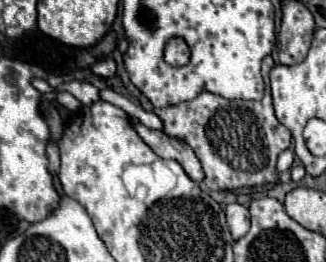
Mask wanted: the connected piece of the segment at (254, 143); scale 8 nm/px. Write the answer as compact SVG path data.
M263 59L263 79L267 83L265 97L261 101L243 101L243 99L223 99L213 93L203 93L193 101L155 109L155 113L163 119L163 131L171 137L183 139L195 151L197 159L203 165L205 179L203 183L209 189L225 191L237 187L257 187L277 181L277 157L281 151L291 147L291 133L283 127L271 103L269 91L269 71L273 67L273 59Z

